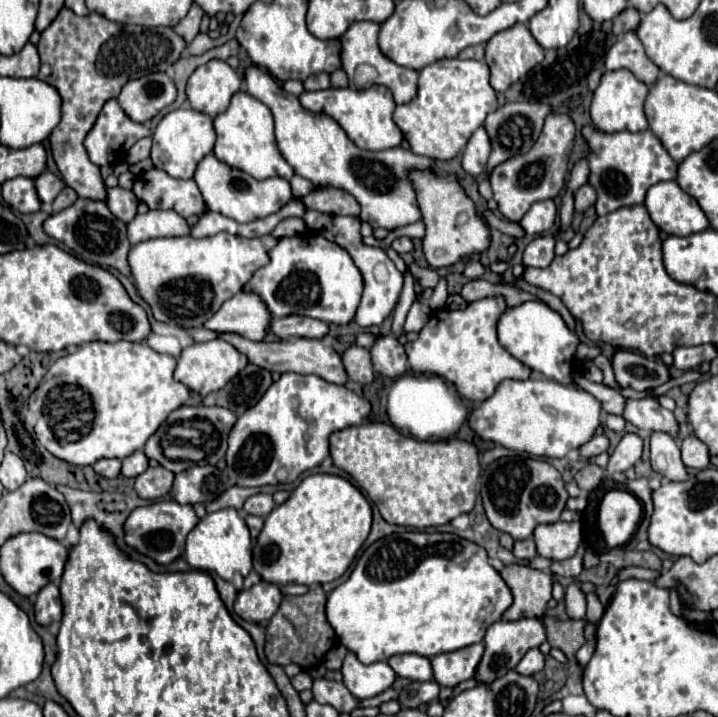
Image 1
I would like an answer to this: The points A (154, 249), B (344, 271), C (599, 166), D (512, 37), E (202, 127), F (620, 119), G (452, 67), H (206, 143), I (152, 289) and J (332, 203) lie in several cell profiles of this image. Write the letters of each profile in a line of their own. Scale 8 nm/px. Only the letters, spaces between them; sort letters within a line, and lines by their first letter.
A I
B
C
D
E H
F
G
J

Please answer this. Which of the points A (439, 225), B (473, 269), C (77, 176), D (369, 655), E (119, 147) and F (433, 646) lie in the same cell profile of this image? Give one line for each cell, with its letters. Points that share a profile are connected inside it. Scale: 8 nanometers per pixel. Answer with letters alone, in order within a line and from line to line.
A
B
C
D F
E

